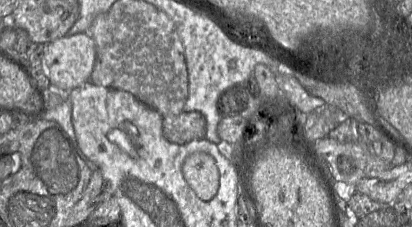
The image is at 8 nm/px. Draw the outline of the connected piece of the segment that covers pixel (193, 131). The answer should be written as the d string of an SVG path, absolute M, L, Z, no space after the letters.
M182 111L178 115L163 116L162 131L168 141L185 144L205 138L206 120L201 112Z

